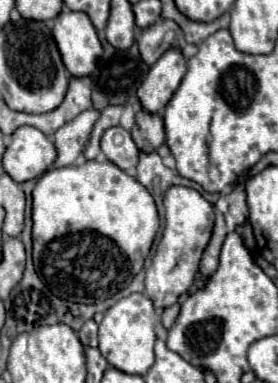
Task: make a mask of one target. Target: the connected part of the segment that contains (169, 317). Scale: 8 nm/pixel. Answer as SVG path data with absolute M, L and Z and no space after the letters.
M178 303L172 305L172 307L168 307L168 309L164 309L164 313L162 313L162 325L164 325L166 329L170 329L170 327L174 325L174 321L176 321L178 313L180 313L180 305L178 305Z

